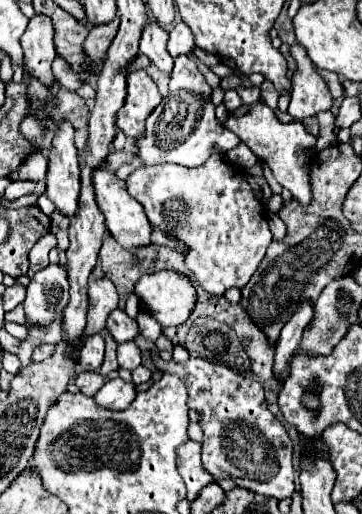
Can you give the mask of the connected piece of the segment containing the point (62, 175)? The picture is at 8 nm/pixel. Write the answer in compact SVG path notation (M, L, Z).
M69 123L59 125L49 151L47 189L45 195L55 203L57 211L65 217L77 213L77 197L81 193L81 169L75 149L75 129Z

